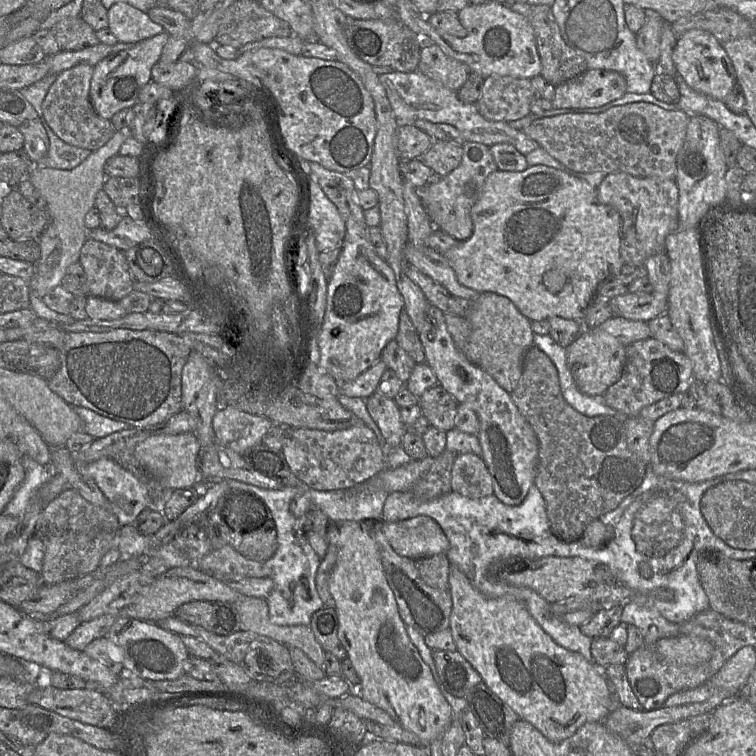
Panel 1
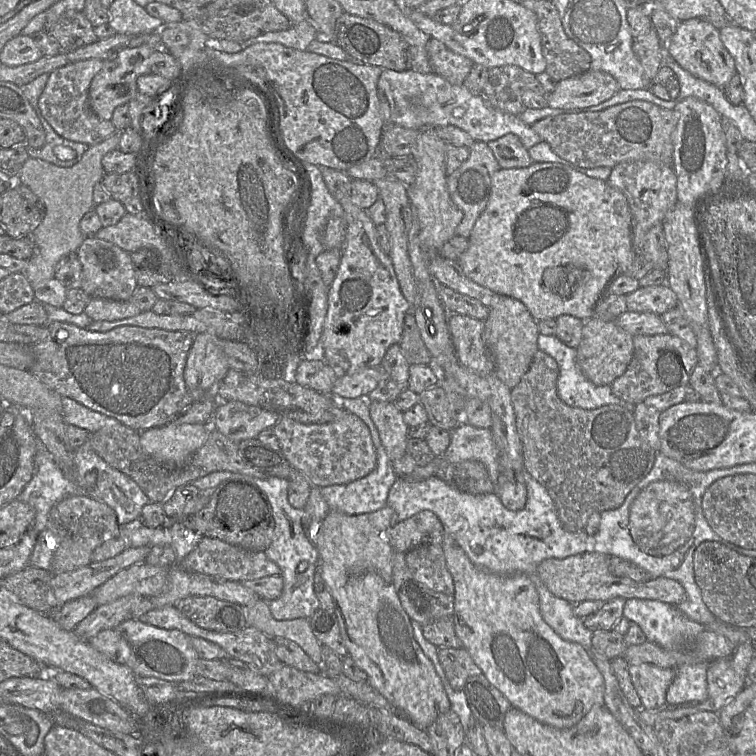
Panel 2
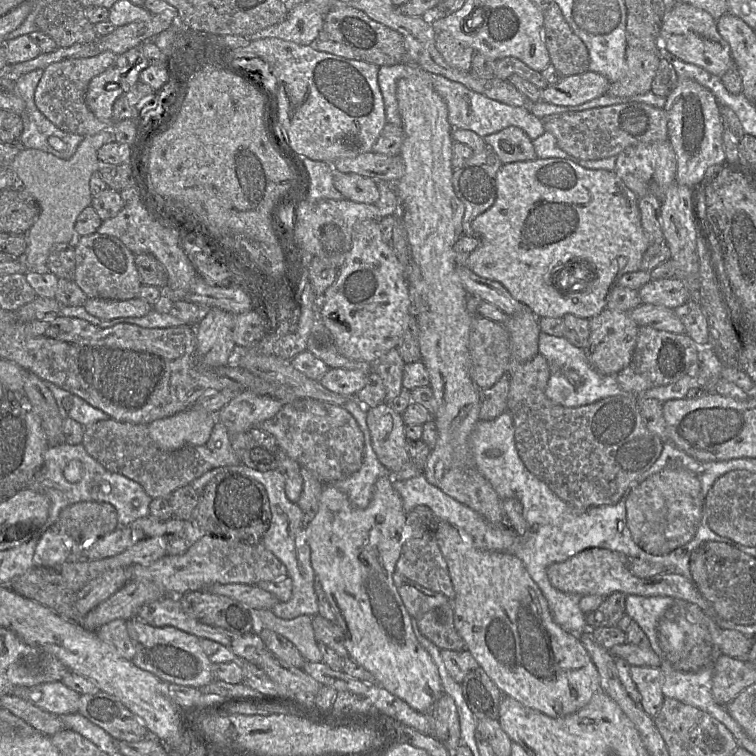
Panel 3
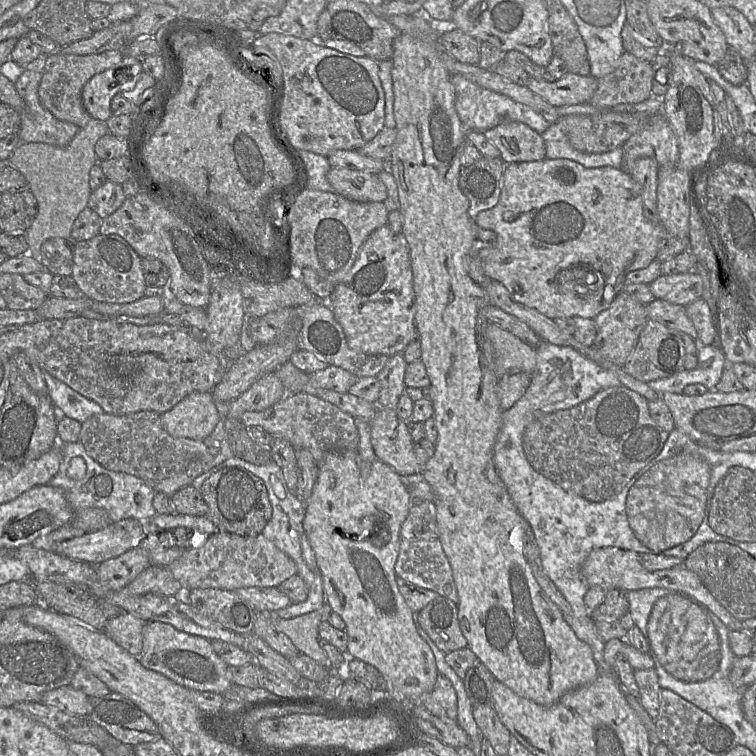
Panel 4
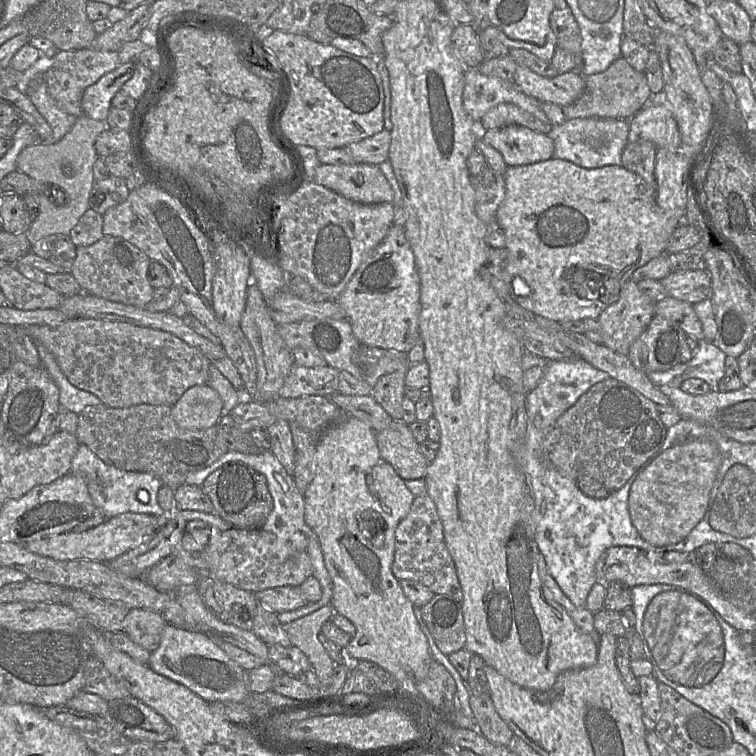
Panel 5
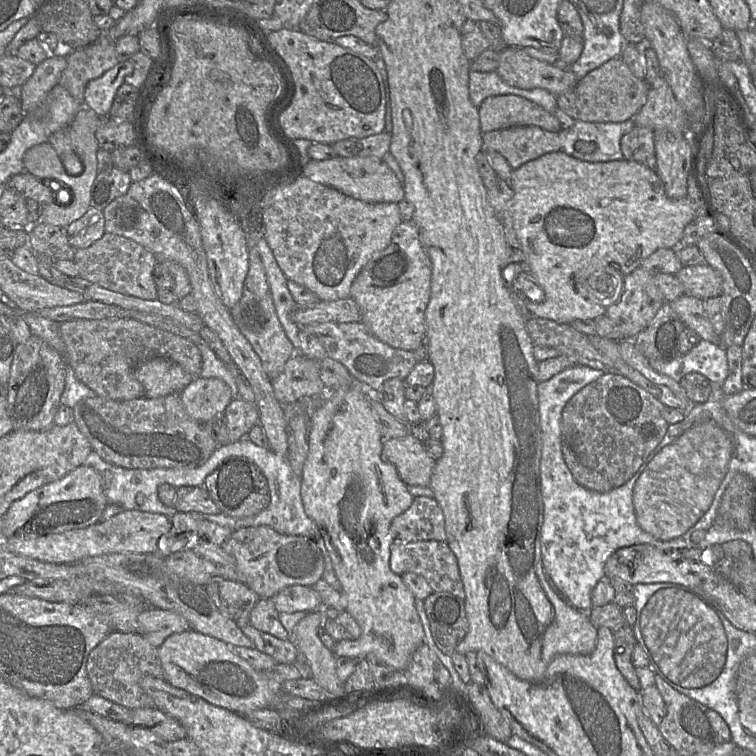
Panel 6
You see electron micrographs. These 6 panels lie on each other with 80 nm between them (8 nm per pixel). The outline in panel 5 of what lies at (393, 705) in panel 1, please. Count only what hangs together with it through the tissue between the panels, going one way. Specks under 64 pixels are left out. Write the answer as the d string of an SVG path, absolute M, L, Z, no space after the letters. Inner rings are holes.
M347 417L326 429L316 445L313 478L304 492L305 522L318 538L325 567L333 583L331 605L336 613L345 616L356 628L355 635L344 648L347 660L374 662L398 681L409 679L416 684L426 678L434 659L415 617L414 605L405 596L392 572L395 530L408 515L415 499L404 481L394 467L382 459L376 432L363 421Z

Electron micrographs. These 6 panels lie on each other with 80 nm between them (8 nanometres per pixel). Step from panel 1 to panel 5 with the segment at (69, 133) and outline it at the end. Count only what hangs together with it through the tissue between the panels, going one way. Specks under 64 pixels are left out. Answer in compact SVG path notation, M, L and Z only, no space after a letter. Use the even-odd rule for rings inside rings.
M91 47L78 50L58 50L50 58L50 67L45 72L48 94L60 109L78 117L83 114L81 99L84 90L118 66L120 66L118 51L98 51Z

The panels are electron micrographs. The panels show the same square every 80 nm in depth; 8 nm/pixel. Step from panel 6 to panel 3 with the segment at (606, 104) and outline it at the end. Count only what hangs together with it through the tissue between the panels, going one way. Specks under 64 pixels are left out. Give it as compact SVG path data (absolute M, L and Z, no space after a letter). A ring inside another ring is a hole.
M627 47L627 72L618 81L610 83L607 95L630 97L651 91L653 79L660 63L658 49Z

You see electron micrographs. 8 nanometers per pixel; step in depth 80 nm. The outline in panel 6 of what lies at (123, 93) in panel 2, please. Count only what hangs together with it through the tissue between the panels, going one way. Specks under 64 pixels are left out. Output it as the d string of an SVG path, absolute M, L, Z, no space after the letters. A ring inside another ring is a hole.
M130 60L121 61L100 77L90 80L84 90L84 105L94 110L98 116L108 117L118 88L132 70Z

